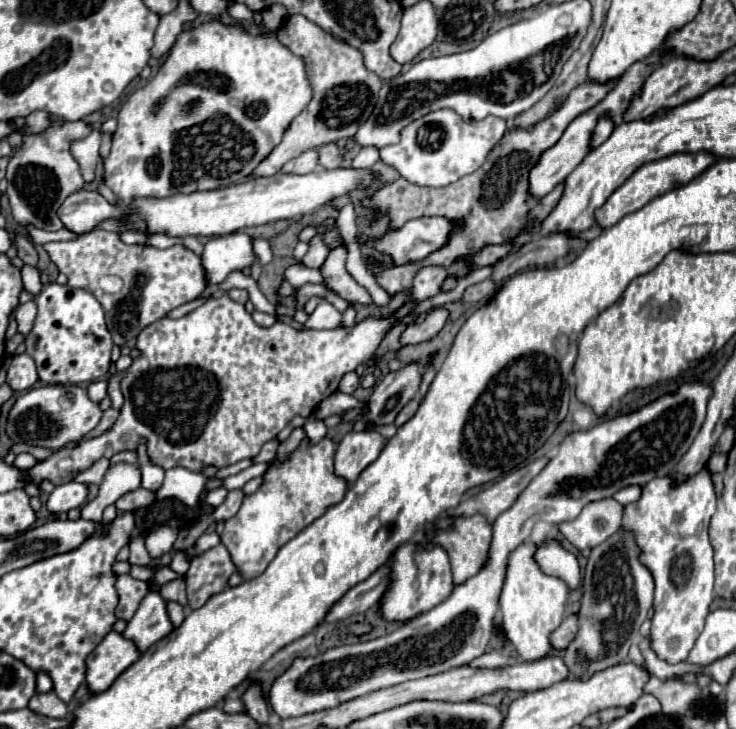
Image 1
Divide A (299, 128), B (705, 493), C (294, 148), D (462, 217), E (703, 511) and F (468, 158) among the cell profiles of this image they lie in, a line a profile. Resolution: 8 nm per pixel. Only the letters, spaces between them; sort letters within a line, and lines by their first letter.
A C
B E
D
F

